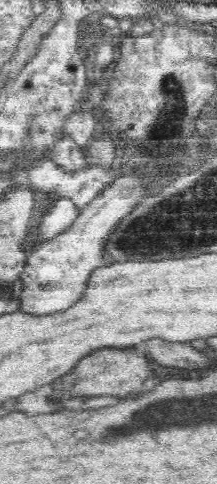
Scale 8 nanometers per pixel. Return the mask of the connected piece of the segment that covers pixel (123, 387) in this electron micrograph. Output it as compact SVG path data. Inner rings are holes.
M103 348L95 350L91 355L87 355L85 359L81 359L73 368L71 373L61 376L57 383L53 382L53 393L51 399L59 400L61 397L97 397L102 395L113 395L115 397L137 397L137 395L129 395L135 391L135 387L141 387L143 381L147 379L147 375L151 373L151 363L147 363L147 355L137 355L133 353L133 348L114 349Z

